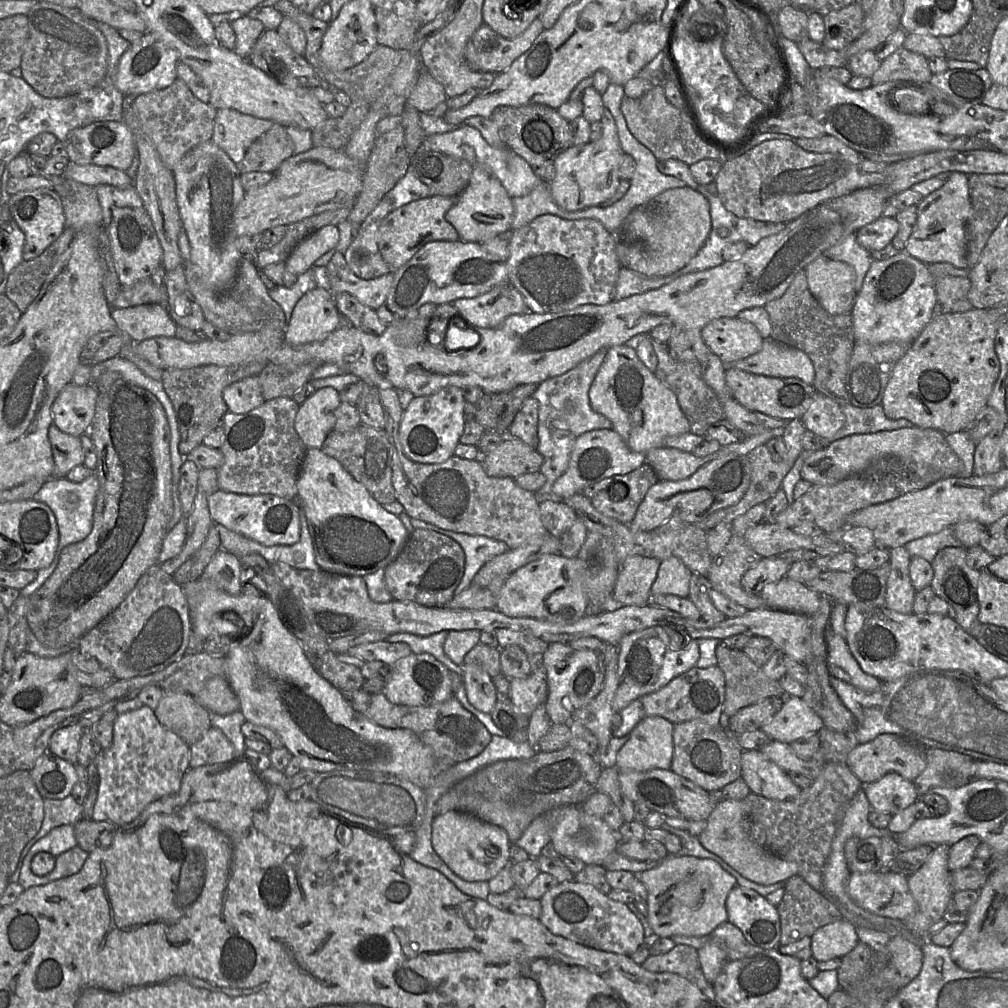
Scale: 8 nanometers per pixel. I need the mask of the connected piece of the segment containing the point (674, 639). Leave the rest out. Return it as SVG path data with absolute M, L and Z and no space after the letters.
M652 626L629 633L620 640L618 650L618 685L613 700L613 713L622 711L632 701L660 689L675 677L696 667L700 656L698 639L692 638L682 628L669 626Z

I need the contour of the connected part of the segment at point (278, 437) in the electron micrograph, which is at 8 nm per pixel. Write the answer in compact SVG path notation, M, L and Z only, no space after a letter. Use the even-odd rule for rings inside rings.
M278 397L265 400L263 404L245 414L230 411L224 414L224 436L219 449L224 461L217 470L220 490L243 495L272 494L288 500L297 495L297 479L307 450L294 428L298 408L299 404L292 397Z

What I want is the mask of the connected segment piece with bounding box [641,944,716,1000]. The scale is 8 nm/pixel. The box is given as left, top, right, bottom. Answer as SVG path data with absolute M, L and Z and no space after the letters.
M677 944L669 952L649 956L641 966L651 972L670 972L678 974L695 984L710 1000L715 1000L715 990L703 974L697 949Z

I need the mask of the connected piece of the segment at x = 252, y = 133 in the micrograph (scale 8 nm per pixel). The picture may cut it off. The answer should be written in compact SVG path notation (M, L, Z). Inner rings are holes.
M224 108L216 112L212 141L237 164L250 145L276 123Z

